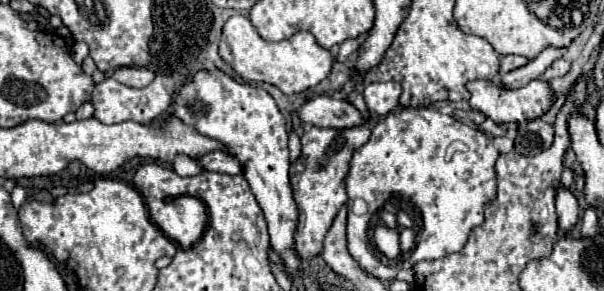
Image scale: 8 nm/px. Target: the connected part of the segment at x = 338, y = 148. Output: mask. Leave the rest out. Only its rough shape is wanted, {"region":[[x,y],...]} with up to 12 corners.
{"region":[[367,120],[309,128],[289,170],[299,206],[295,246],[321,252],[347,202],[351,154],[371,136]]}

